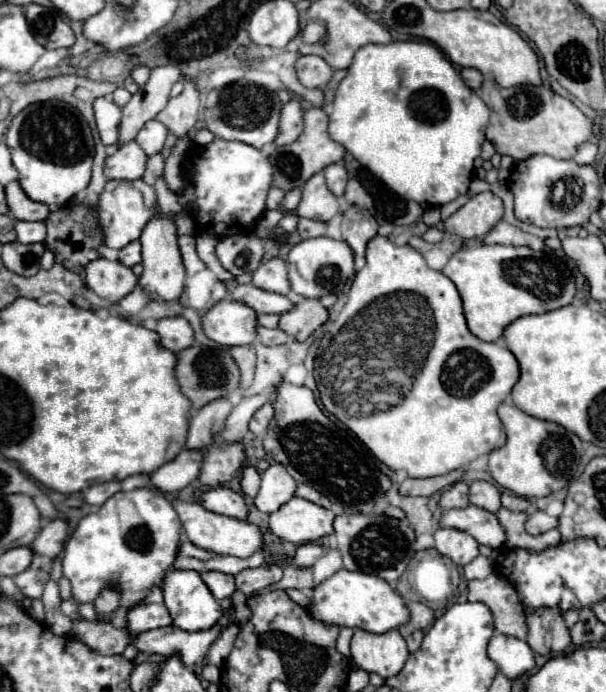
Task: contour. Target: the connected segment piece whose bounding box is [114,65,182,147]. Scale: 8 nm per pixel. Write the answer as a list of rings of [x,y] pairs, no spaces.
[[[176,65],[156,67],[150,73],[150,79],[132,99],[122,107],[122,121],[120,121],[120,137],[114,147],[122,147],[126,141],[132,141],[138,135],[138,129],[164,109],[170,99],[170,89],[176,81],[180,81],[182,73]]]

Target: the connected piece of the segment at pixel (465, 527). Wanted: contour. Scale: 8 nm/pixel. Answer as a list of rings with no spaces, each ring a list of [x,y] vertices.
[[[468,505],[466,509],[450,509],[442,515],[442,527],[452,527],[470,533],[480,545],[500,549],[506,543],[506,533],[502,533],[502,525],[498,525],[496,513],[486,513],[486,509],[478,509],[476,505]]]

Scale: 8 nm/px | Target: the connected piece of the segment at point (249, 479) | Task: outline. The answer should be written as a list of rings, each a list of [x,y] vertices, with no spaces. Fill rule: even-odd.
[[[252,465],[242,467],[242,471],[240,471],[240,487],[242,487],[244,495],[248,495],[248,497],[254,497],[258,493],[260,475],[258,475],[256,467],[252,467]]]

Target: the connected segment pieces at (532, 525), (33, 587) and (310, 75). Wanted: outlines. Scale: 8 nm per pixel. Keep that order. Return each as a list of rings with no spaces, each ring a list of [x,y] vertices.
[[[532,511],[528,521],[526,521],[526,531],[530,535],[540,535],[540,533],[546,533],[550,529],[554,529],[558,525],[558,519],[556,517],[550,517],[546,515],[544,511]]]
[[[26,569],[26,571],[22,571],[20,575],[14,577],[14,583],[20,587],[20,591],[24,595],[38,599],[38,597],[42,597],[42,591],[44,591],[44,585],[46,585],[48,579],[50,579],[50,575],[46,571]]]
[[[308,55],[308,57],[298,57],[296,73],[298,73],[298,79],[302,81],[302,85],[324,87],[330,81],[334,69],[330,69],[330,65],[326,65],[326,61],[322,61],[322,57]]]

